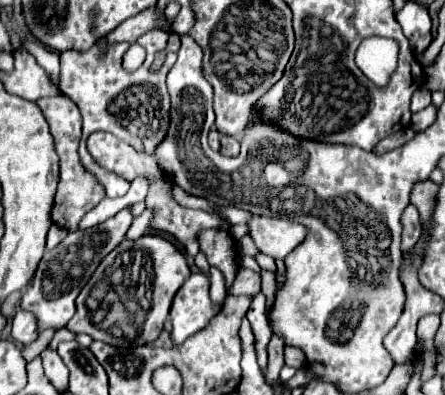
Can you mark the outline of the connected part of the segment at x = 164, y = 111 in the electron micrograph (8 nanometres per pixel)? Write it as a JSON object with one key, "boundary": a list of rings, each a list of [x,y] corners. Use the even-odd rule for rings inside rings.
{"boundary":[[[148,31],[138,37],[138,43],[146,49],[146,61],[136,71],[128,73],[122,67],[122,57],[128,49],[128,43],[112,43],[106,49],[94,45],[90,51],[62,51],[60,53],[60,91],[68,95],[80,109],[84,129],[82,129],[82,143],[80,143],[80,159],[106,187],[108,197],[122,197],[130,189],[130,181],[118,173],[112,173],[100,167],[86,149],[88,135],[96,131],[106,131],[122,139],[124,143],[132,145],[136,151],[144,151],[154,155],[156,147],[164,141],[170,127],[170,95],[166,89],[166,75],[176,61],[174,53],[166,55],[164,65],[158,71],[150,71],[154,55],[166,51],[168,33],[164,31]]]}

